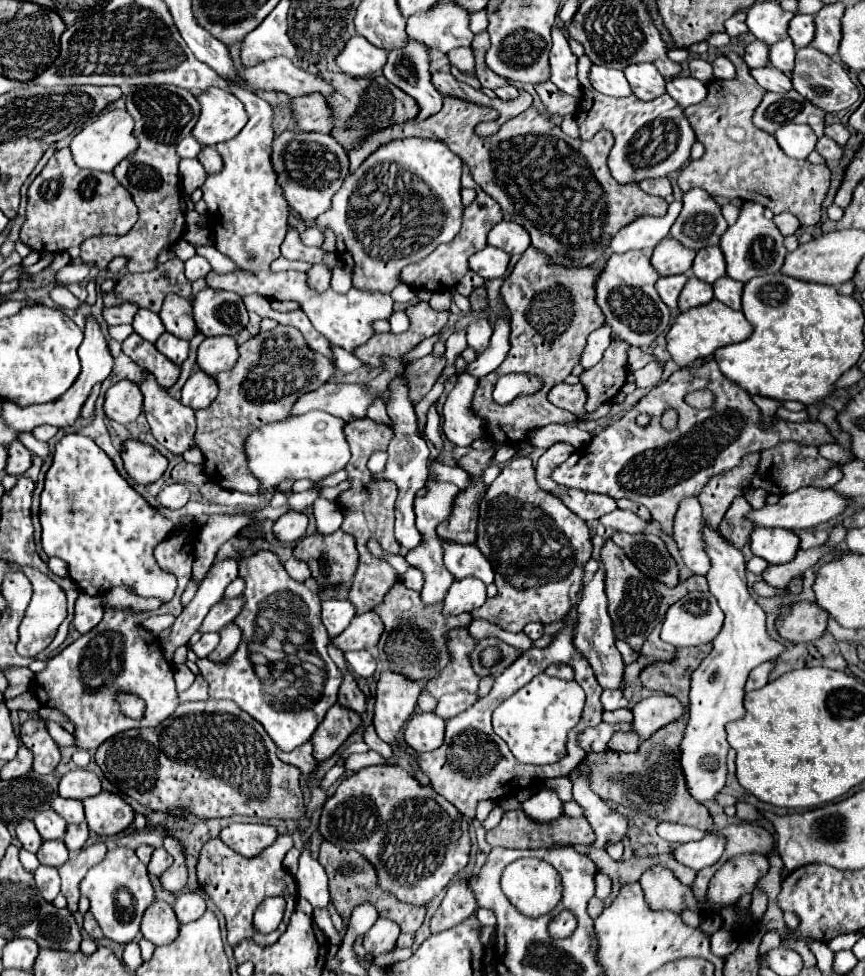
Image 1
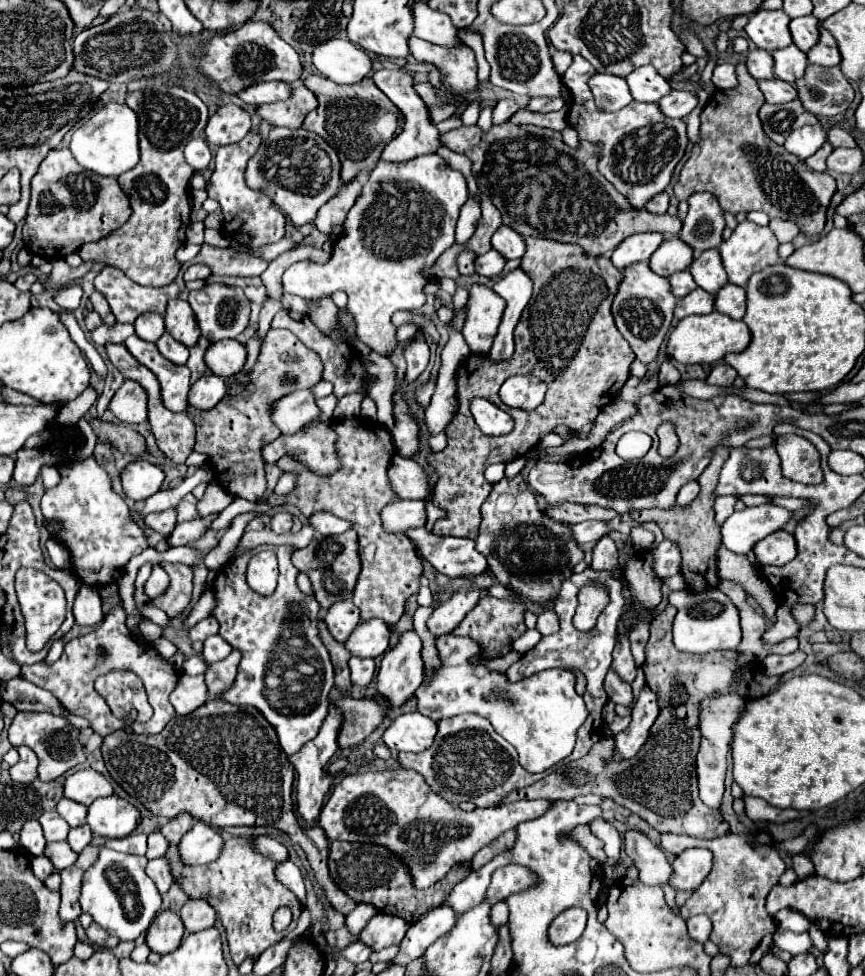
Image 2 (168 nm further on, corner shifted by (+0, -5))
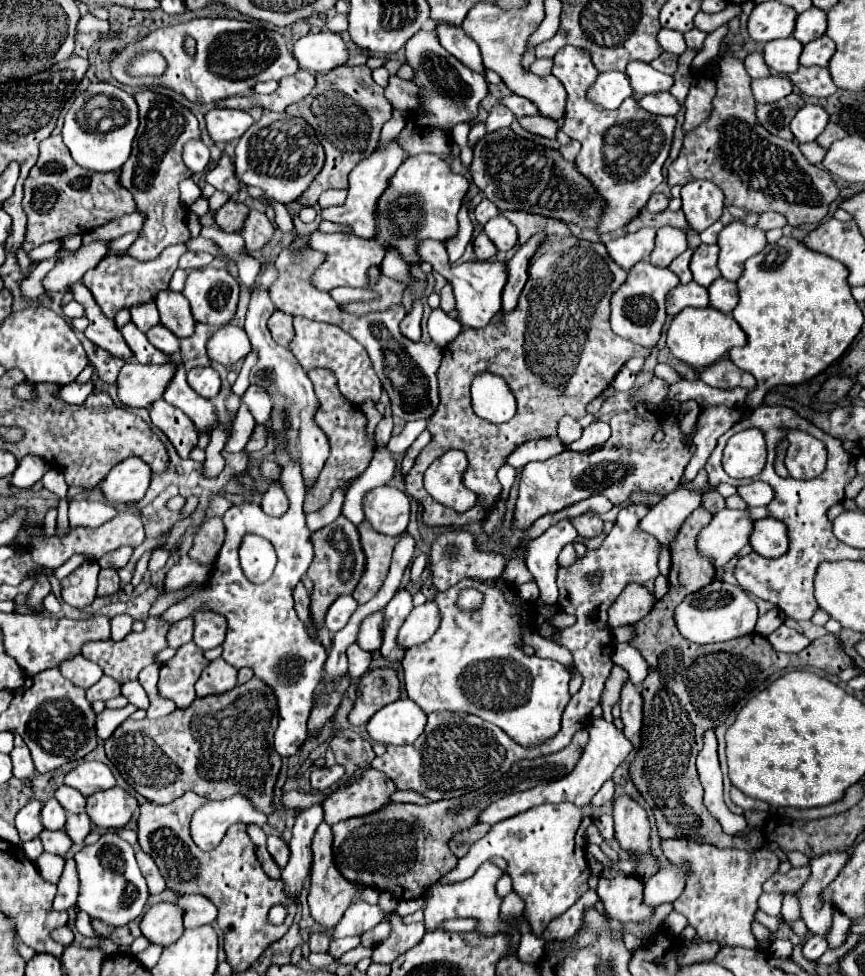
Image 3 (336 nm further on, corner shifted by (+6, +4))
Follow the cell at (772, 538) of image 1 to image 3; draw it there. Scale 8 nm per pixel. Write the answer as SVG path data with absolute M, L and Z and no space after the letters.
M762 518L754 522L750 546L764 558L778 558L788 550L786 524L776 518Z

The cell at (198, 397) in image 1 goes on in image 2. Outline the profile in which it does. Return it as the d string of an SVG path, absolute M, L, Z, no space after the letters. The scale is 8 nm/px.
M202 375L192 387L190 387L190 405L196 409L212 409L216 407L222 397L226 395L226 383L218 375Z

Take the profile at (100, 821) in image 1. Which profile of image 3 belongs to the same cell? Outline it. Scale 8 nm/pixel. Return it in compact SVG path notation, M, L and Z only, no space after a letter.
M120 786L104 792L94 792L92 796L88 796L86 804L86 814L100 828L122 828L132 820L136 810L136 798Z

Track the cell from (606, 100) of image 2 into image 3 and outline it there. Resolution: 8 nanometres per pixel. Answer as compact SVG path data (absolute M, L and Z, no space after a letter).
M602 72L588 88L588 100L608 110L616 110L632 94L634 92L624 72Z

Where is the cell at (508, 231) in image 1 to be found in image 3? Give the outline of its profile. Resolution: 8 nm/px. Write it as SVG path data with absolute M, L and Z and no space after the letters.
M502 214L488 220L488 224L484 226L484 234L496 244L498 250L504 250L504 252L512 250L516 246L516 242L518 242L516 228Z

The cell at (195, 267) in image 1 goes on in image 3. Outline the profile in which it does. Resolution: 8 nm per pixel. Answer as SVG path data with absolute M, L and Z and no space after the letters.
M188 252L180 258L180 268L182 270L198 270L198 268L206 268L212 260L214 260L214 256L208 252Z

